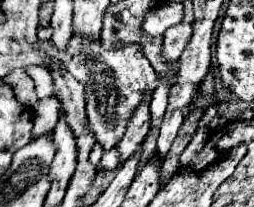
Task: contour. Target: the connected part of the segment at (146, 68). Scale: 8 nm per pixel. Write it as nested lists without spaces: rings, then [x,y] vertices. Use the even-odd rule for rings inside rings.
[[[74,33],[64,51],[56,51],[52,39],[38,39],[36,49],[40,49],[42,53],[52,53],[52,57],[56,57],[64,65],[64,69],[86,87],[88,121],[104,151],[120,143],[126,131],[128,117],[140,103],[140,95],[144,91],[152,93],[158,85],[152,65],[148,65],[148,59],[144,57],[144,53],[140,53],[140,49],[136,49],[136,45],[124,45],[124,49],[104,49],[100,41],[80,41],[80,37],[76,37]]]

